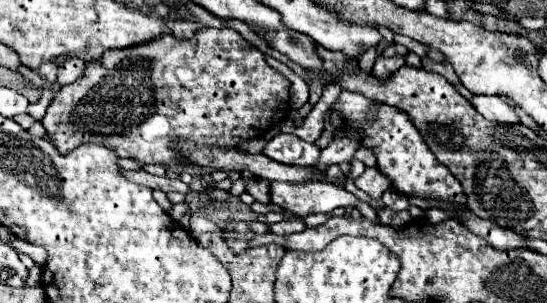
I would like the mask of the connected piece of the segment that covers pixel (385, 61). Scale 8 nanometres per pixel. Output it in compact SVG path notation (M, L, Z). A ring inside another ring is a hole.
M379 55L375 65L373 65L373 75L379 77L379 79L385 79L387 75L391 75L397 69L401 69L403 65L405 65L405 57L403 55L395 55L395 57Z

